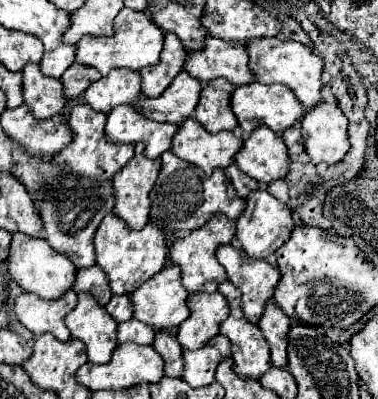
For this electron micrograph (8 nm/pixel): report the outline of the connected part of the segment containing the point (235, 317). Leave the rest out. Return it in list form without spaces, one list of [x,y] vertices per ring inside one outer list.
[[[223,281],[217,291],[227,297],[231,307],[231,315],[219,325],[219,333],[231,341],[231,359],[235,363],[235,371],[239,371],[243,377],[259,379],[271,367],[267,341],[263,339],[259,327],[245,319],[235,285]]]

